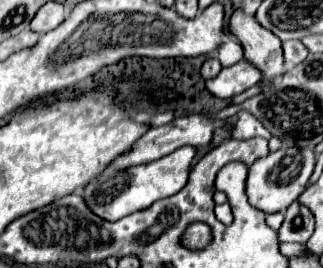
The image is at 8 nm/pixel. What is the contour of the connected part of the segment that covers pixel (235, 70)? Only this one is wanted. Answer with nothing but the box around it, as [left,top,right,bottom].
[206,60,262,100]

